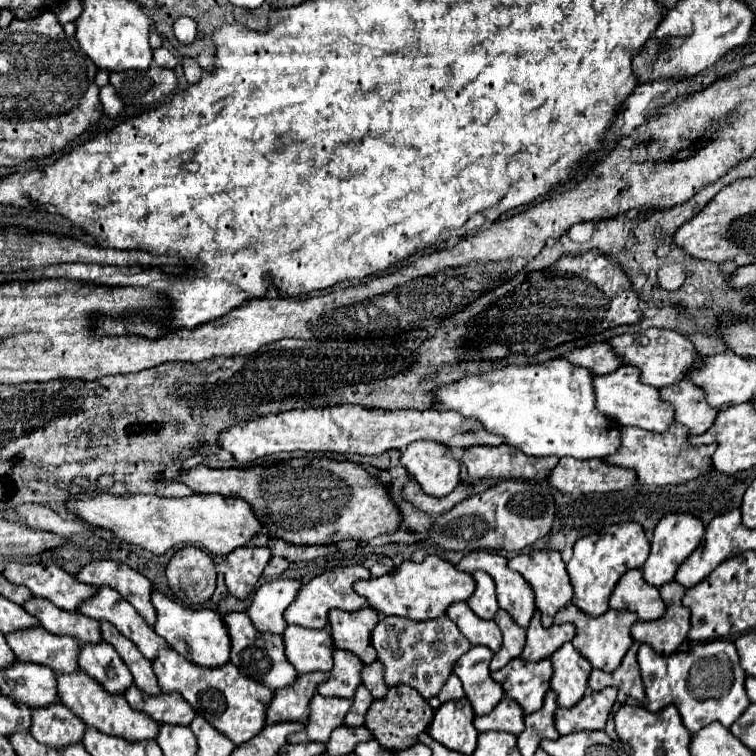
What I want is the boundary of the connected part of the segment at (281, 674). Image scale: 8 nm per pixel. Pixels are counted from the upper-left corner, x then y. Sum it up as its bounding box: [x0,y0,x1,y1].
[223,613,297,689]

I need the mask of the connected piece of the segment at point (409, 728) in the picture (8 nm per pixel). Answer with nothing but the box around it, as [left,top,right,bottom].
[365,685,433,749]

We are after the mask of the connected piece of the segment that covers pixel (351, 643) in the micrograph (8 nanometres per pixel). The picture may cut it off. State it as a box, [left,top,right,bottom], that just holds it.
[329,607,379,663]

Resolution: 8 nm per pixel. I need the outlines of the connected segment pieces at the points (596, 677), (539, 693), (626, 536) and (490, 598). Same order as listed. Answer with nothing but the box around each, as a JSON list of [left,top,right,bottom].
[[589,641,645,701],[491,657,553,713],[567,523,649,615],[467,571,499,619]]

